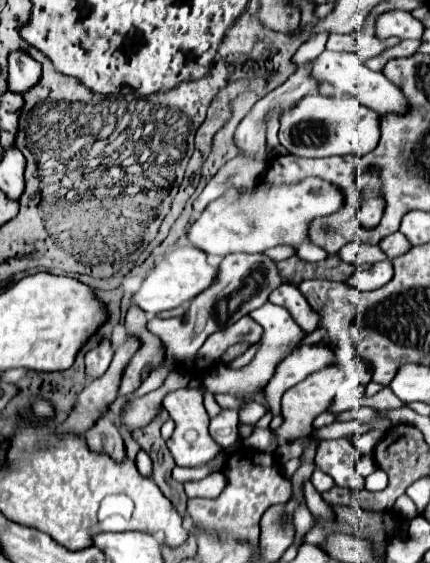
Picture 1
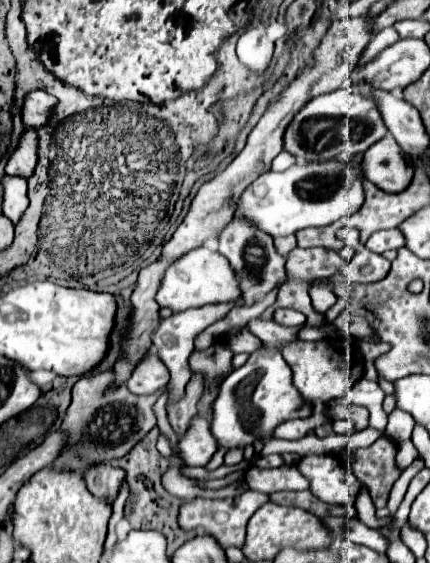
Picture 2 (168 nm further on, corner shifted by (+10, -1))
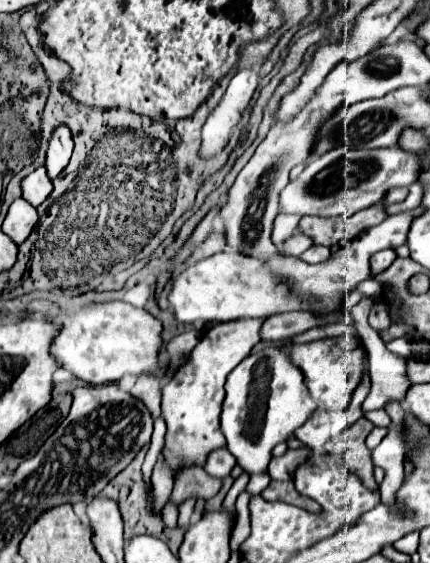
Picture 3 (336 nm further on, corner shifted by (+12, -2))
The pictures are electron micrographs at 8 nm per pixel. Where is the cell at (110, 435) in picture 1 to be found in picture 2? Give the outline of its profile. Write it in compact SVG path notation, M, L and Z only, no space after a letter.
M100 464L86 470L86 486L88 490L106 504L112 504L122 488L124 476L120 468L112 468L112 464Z

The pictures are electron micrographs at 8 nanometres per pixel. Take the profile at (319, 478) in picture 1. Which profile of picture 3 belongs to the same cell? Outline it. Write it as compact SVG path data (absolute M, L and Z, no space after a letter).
M288 449L286 455L270 461L270 465L268 465L270 477L276 479L276 481L292 481L296 467L306 461L306 455L308 455L308 449L300 449L300 451Z

